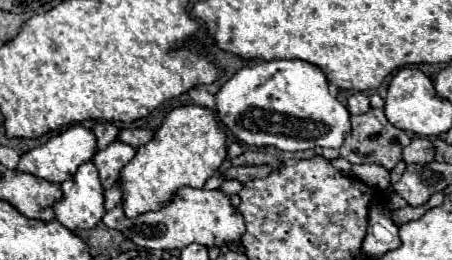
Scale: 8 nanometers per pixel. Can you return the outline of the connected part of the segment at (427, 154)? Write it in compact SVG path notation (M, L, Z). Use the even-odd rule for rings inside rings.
M416 136L416 138L404 148L402 156L404 156L404 162L406 162L406 164L416 164L416 162L426 164L426 162L432 162L432 160L434 160L434 146L432 146L430 140Z

